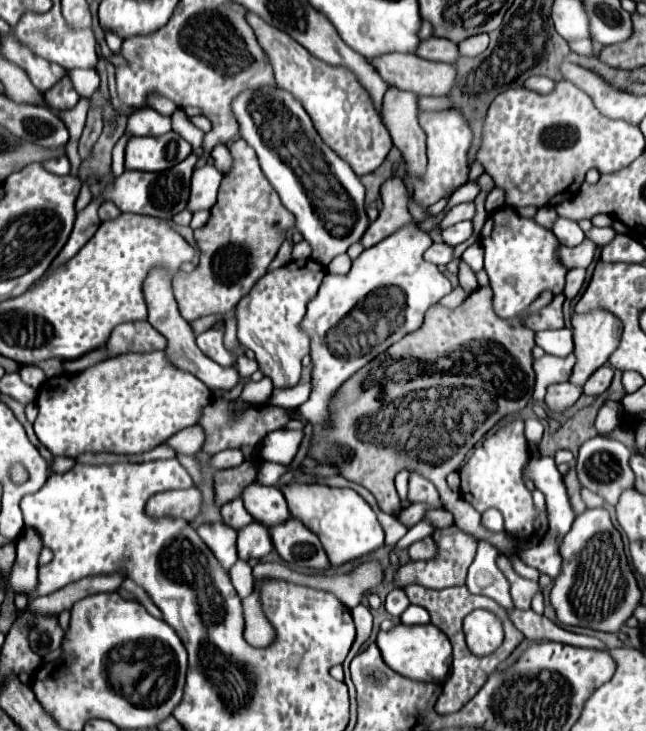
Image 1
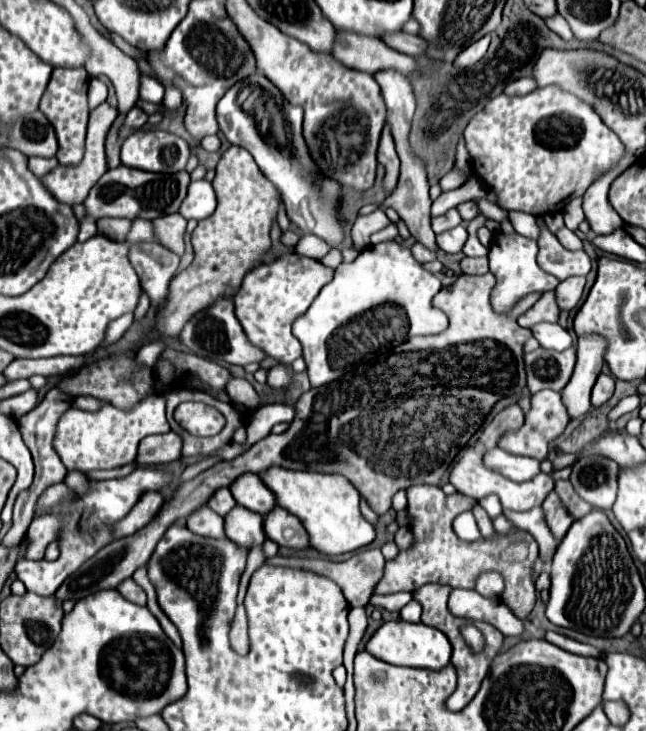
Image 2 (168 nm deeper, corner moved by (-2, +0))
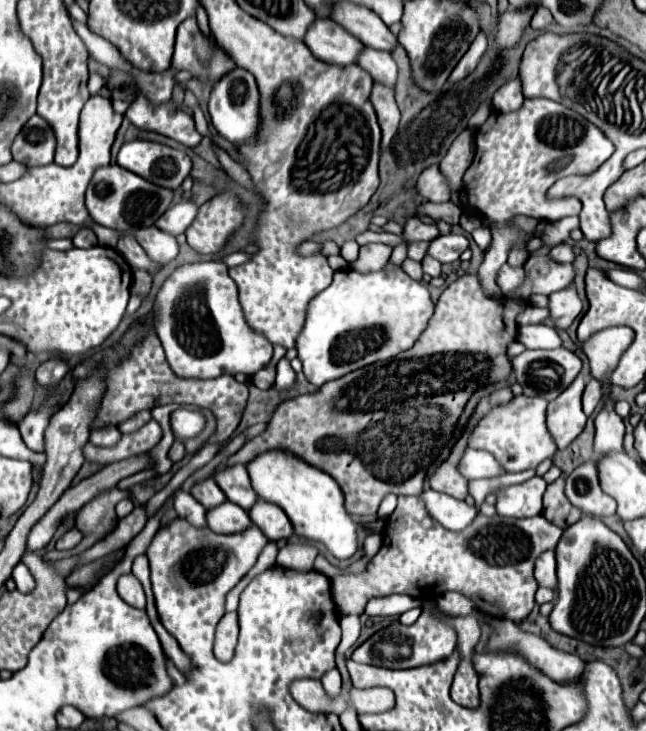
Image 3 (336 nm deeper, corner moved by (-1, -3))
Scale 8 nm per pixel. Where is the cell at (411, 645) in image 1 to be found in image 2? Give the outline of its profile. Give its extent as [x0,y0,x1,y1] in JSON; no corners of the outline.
[367,621,451,671]

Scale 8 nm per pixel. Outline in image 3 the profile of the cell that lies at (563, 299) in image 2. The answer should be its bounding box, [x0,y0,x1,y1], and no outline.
[550,288,582,330]

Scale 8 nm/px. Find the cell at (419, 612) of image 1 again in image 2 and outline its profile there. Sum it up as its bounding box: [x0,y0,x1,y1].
[401,601,421,623]

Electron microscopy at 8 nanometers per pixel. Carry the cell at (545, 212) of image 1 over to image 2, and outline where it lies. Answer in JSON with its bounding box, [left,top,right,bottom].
[537,217,591,281]

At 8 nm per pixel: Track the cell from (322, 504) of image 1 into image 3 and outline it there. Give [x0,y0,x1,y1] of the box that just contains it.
[246,452,360,558]

